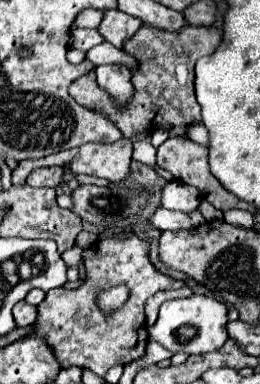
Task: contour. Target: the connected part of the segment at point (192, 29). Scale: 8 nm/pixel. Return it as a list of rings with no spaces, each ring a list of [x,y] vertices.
[[[143,24],[139,32],[135,32],[123,46],[125,52],[137,58],[137,68],[133,70],[135,82],[135,100],[131,100],[131,108],[127,112],[115,112],[111,98],[97,86],[93,71],[81,76],[69,86],[69,94],[81,102],[83,106],[97,108],[115,122],[115,126],[123,132],[125,138],[135,132],[149,130],[153,132],[157,126],[171,128],[171,136],[185,136],[187,126],[201,122],[201,108],[195,100],[195,62],[207,54],[211,54],[221,44],[223,32],[215,26],[191,26],[185,24],[177,32],[167,32]]]

